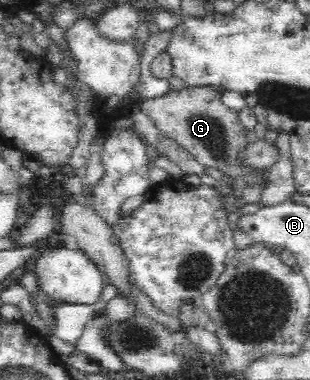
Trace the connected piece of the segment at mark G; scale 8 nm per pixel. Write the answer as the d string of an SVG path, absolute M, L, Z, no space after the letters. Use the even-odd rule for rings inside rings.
M185 85L180 90L169 90L163 96L140 100L139 107L143 113L151 118L157 128L188 150L202 166L210 166L210 168L218 170L220 174L224 174L224 176L234 182L236 180L253 181L262 190L267 187L267 170L252 166L244 159L244 150L249 146L246 139L248 129L242 125L238 111L232 110L224 104L221 89L207 86L189 87Z

